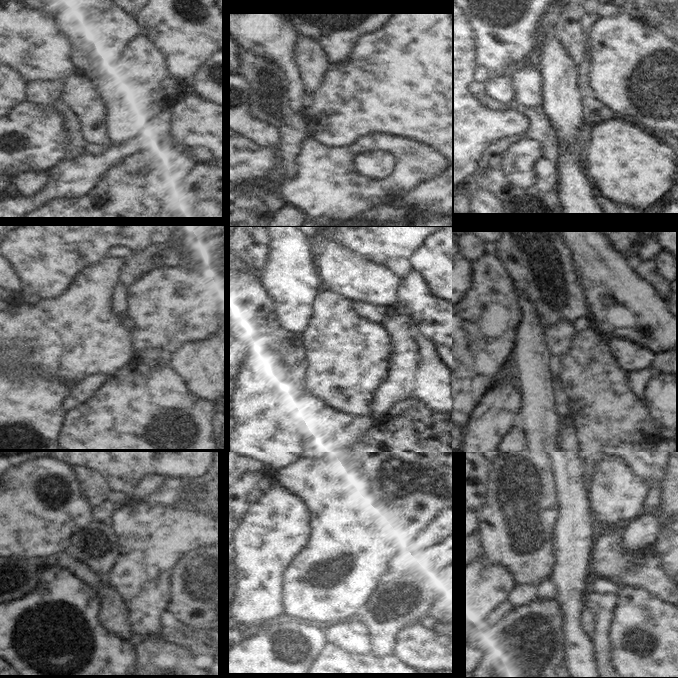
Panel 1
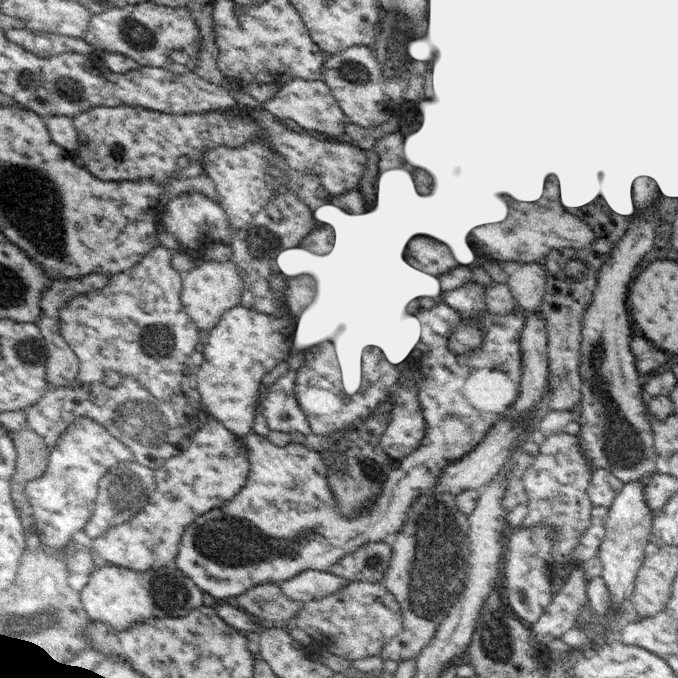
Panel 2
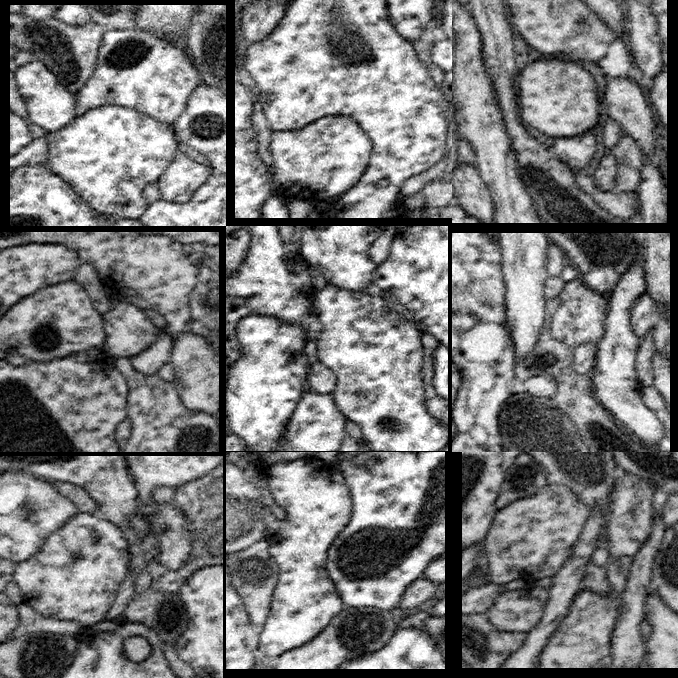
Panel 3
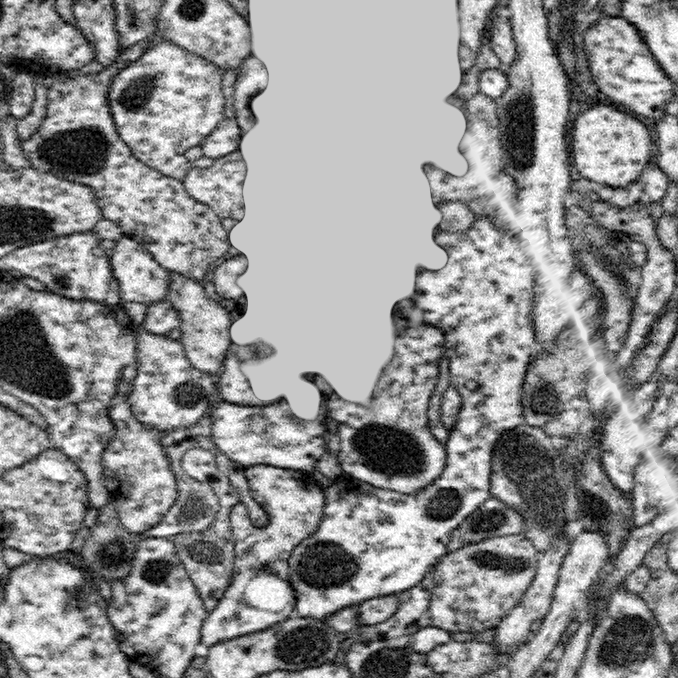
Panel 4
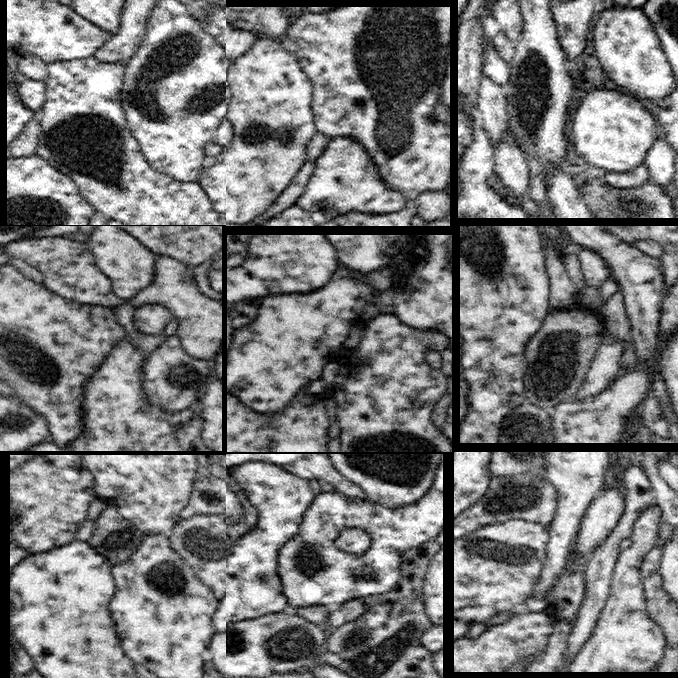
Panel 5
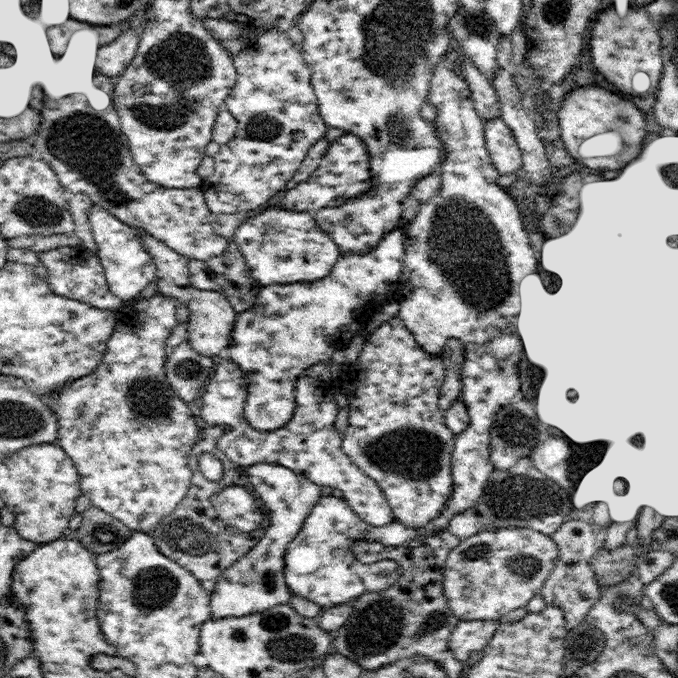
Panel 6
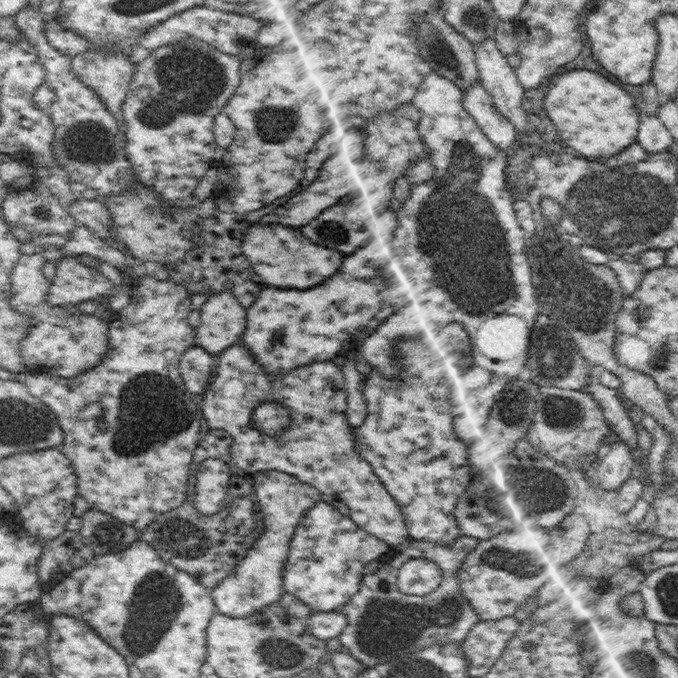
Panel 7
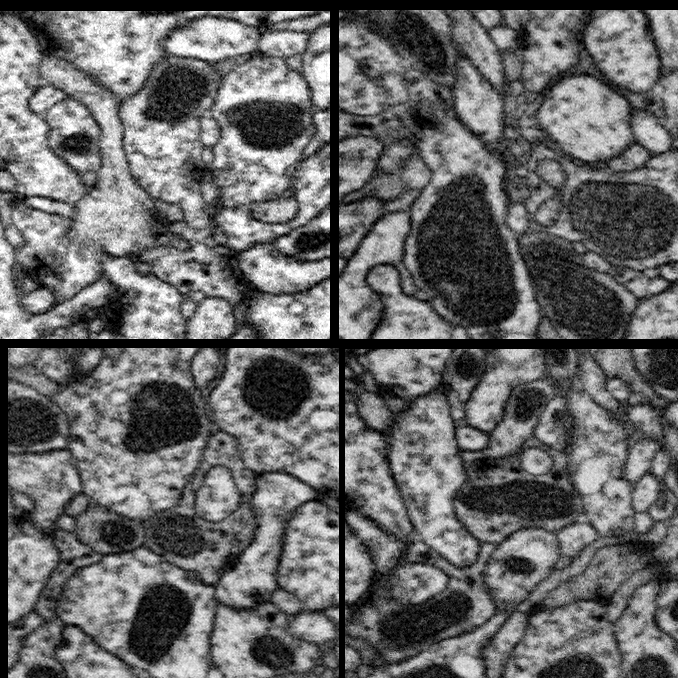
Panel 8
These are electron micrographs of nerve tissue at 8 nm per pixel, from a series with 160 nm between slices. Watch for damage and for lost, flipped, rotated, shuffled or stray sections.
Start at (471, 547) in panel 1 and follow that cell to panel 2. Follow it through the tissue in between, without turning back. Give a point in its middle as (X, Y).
(310, 586)

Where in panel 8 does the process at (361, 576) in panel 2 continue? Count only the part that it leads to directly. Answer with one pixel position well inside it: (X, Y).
(499, 498)

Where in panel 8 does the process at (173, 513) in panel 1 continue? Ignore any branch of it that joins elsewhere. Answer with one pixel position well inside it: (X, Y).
(157, 617)

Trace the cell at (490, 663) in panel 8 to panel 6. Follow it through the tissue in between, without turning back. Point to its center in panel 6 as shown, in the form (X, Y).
(469, 637)

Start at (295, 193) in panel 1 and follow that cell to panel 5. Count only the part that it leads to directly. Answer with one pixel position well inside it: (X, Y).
(346, 179)

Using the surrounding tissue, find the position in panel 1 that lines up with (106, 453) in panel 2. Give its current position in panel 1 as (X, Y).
(170, 541)

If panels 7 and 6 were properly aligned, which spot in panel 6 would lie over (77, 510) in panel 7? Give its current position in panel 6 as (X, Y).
(74, 505)

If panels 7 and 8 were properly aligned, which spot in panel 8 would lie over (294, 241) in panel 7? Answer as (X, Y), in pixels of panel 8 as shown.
(282, 247)

